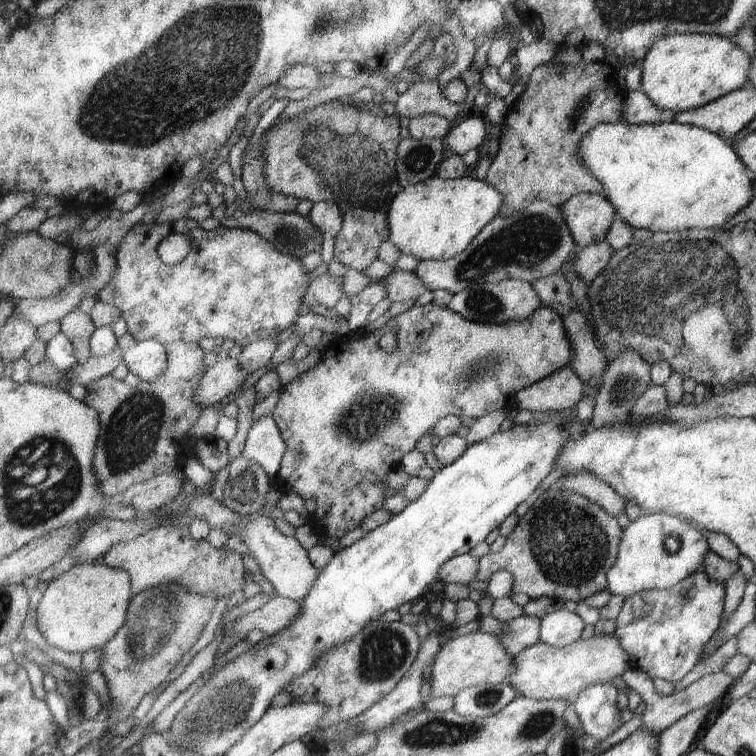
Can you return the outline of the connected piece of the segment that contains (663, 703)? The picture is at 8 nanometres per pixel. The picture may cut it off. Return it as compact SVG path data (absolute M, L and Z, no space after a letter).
M631 672L620 676L621 680L625 683L630 690L636 692L640 696L641 702L643 702L644 710L642 711L640 728L643 728L645 732L651 732L651 734L659 734L663 732L668 726L671 726L673 722L677 722L679 718L683 718L683 715L701 708L701 706L707 706L718 702L728 688L733 684L734 679L723 672L709 673L703 675L699 679L695 680L687 687L673 691L670 695L661 696L655 692L652 686L652 678L647 676L645 672Z

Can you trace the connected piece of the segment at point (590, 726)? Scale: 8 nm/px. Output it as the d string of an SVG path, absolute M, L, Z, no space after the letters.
M611 683L585 686L572 700L580 726L588 742L604 740L621 724L616 689Z

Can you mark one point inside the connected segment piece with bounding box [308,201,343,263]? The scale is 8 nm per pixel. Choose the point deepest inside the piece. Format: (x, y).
(326, 215)

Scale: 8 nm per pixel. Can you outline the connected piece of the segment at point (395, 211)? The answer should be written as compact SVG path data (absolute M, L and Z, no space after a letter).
M437 175L432 176L425 182L404 187L403 192L393 199L387 218L387 224L390 226L390 241L400 248L403 254L411 254L420 261L455 258L465 252L473 240L492 222L503 200L504 196L501 196L501 193L486 180L470 177L443 180Z

